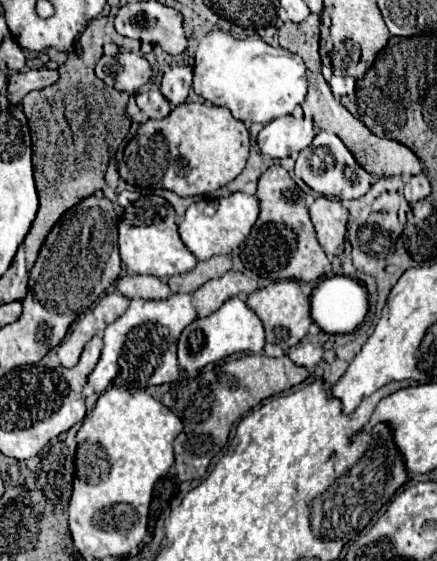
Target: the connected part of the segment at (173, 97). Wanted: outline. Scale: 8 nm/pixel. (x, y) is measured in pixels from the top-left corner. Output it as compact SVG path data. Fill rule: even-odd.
M176 66L164 72L160 92L172 106L178 106L186 100L192 86L192 68L190 66Z

